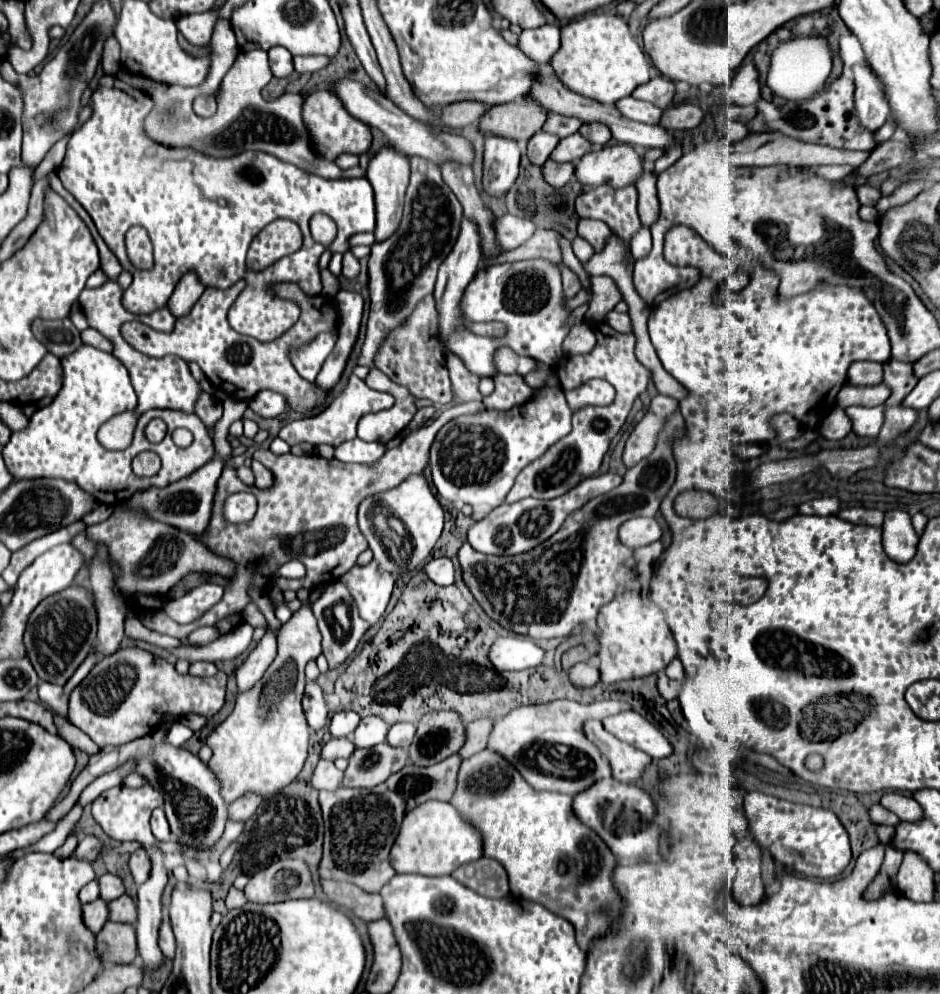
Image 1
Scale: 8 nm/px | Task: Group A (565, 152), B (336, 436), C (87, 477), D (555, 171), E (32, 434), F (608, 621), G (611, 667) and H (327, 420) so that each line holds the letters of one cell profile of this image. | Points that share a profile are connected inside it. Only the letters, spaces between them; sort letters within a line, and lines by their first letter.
A
B H
C E
D
F G

